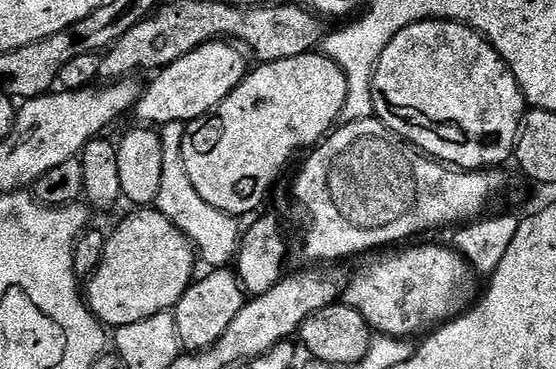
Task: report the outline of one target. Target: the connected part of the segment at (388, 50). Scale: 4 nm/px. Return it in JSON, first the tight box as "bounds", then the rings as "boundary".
{"bounds":[370,20,526,170],"boundary":[[[443,20],[410,24],[386,44],[372,72],[370,101],[375,117],[386,124],[386,128],[429,158],[451,164],[457,170],[486,170],[499,167],[507,158],[509,161],[526,113],[524,94],[514,72],[510,72],[506,60],[502,60],[487,38],[461,22]]]}

